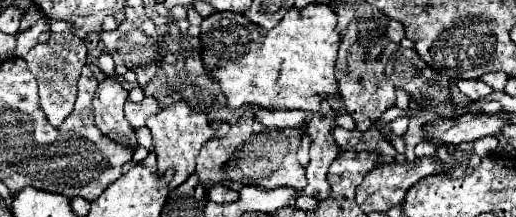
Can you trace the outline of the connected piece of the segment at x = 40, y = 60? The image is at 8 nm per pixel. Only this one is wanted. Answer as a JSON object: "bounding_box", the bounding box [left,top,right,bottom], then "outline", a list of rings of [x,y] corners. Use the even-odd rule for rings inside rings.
{"bounding_box":[24,32,88,126],"outline":[[[62,32],[50,34],[50,40],[44,44],[36,44],[26,56],[24,62],[28,64],[28,70],[34,74],[34,78],[38,80],[38,88],[40,88],[40,106],[48,118],[48,122],[52,126],[60,126],[64,122],[64,118],[72,112],[74,102],[76,102],[76,82],[80,78],[80,70],[86,64],[86,56],[88,56],[88,48],[86,44],[76,38],[70,32]]]}

